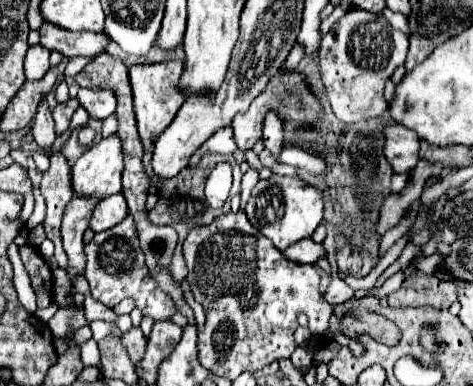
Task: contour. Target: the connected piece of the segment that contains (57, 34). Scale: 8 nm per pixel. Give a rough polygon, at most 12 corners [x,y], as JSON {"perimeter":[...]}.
{"perimeter":[[50,22],[40,46],[66,58],[96,56],[110,38],[104,32],[70,32]]}

